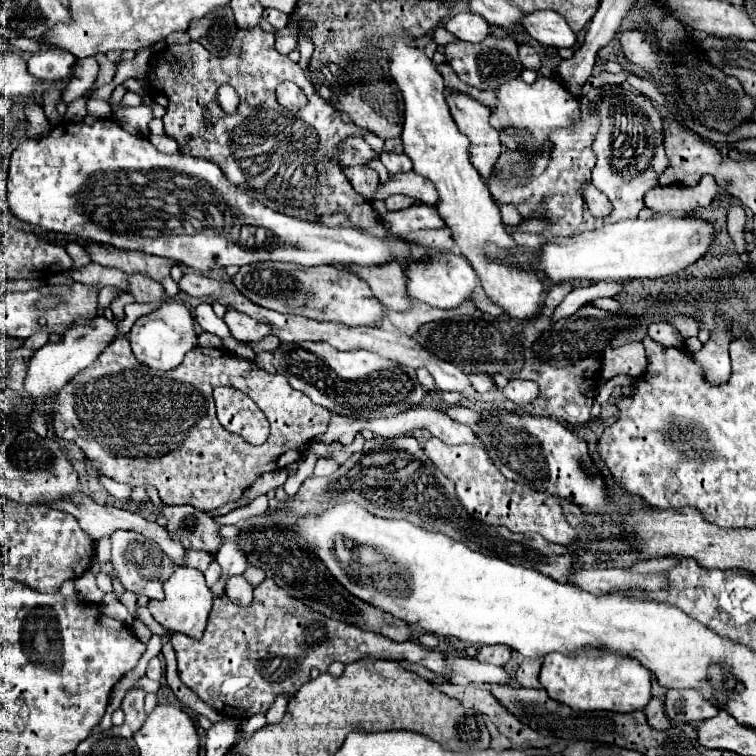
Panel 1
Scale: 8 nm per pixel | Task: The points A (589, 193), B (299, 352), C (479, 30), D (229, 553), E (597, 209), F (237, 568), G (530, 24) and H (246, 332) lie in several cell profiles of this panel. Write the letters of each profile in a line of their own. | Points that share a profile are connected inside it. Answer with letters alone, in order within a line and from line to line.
A E
B
C
D F
G
H

